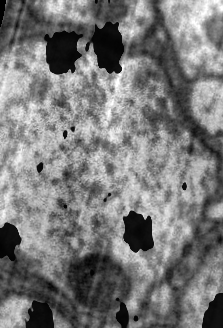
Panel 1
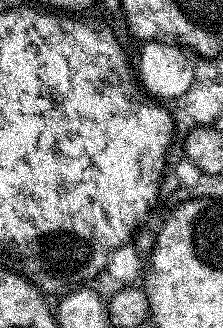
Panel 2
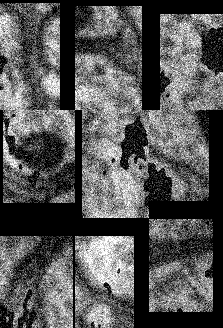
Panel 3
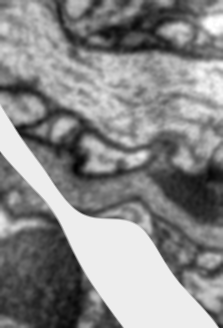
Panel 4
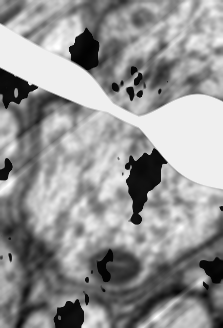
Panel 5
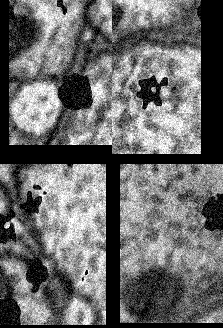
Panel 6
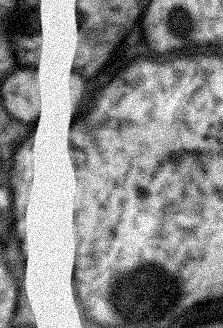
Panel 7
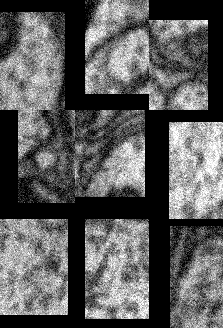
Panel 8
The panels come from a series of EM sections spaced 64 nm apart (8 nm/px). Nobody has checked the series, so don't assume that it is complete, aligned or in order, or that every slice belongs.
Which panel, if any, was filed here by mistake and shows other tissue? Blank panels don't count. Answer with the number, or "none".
4

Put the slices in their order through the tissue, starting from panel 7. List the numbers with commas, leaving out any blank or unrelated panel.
7, 1, 6, 2, 8, 5, 3

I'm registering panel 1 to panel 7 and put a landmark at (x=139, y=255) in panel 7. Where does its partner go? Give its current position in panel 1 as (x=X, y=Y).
(x=111, y=247)

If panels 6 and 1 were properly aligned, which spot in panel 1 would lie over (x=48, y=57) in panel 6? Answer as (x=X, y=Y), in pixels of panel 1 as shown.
(x=200, y=56)

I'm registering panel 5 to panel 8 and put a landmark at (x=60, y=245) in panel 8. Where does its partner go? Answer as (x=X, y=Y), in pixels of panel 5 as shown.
(x=190, y=190)

